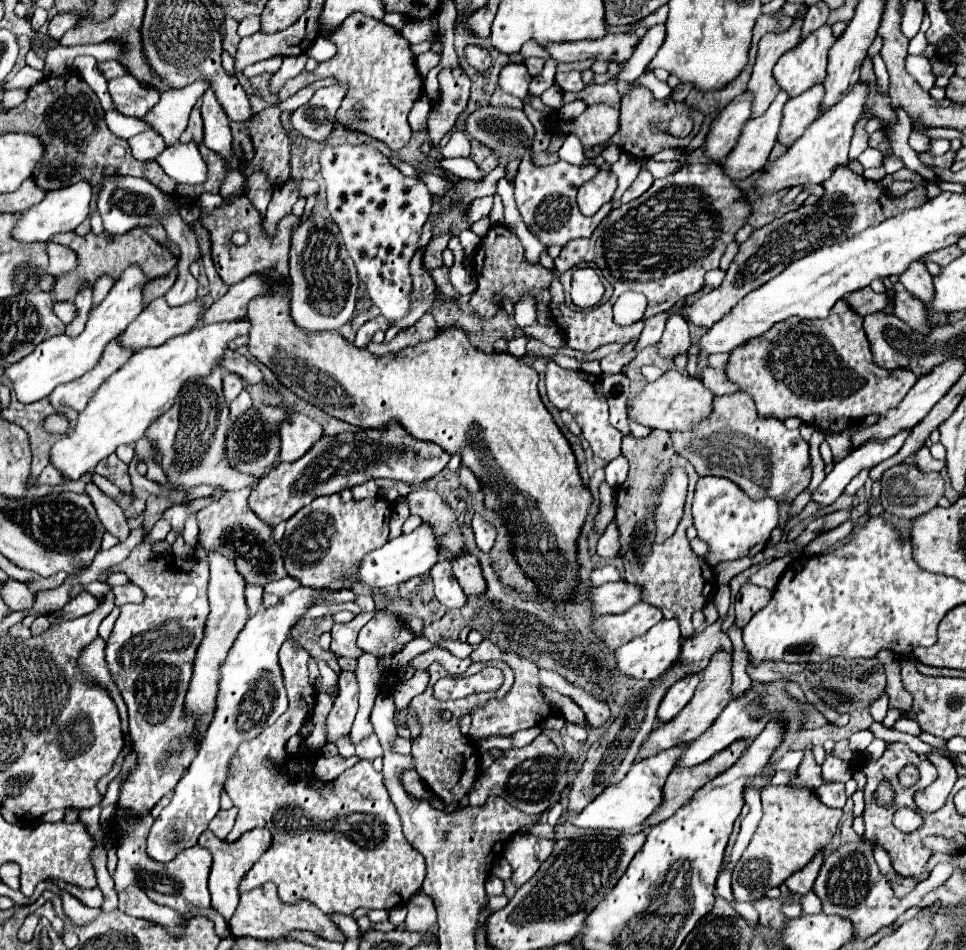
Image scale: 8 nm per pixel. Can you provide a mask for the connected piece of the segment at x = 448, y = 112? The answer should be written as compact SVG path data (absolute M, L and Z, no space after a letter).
M461 68L441 70L441 82L439 82L441 96L427 118L427 134L435 146L455 126L457 118L465 112L469 90L471 82Z

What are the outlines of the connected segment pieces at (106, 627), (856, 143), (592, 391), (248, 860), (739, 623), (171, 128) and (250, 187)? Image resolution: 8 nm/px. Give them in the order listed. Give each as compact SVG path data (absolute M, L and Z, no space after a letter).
M115 608L115 610L101 622L101 626L99 626L99 636L101 636L103 640L109 638L109 634L111 634L111 630L113 630L113 624L115 624L117 616L119 616L119 608Z
M861 118L861 120L857 122L857 126L855 126L855 136L853 136L851 148L849 148L849 158L851 158L851 160L857 160L859 154L867 148L867 132L863 130L863 126L865 126L867 120L869 120L869 118Z
M554 361L547 362L545 370L545 388L551 404L557 410L569 410L577 424L583 430L585 440L589 442L593 454L599 454L603 460L613 460L621 454L621 432L609 422L609 406L601 390L601 378L585 374L583 370L565 370Z
M205 830L197 842L199 846L207 848L213 854L213 866L211 866L211 874L209 874L209 892L211 892L211 906L217 910L217 914L221 914L225 918L225 922L231 920L231 916L237 910L239 904L239 884L245 876L247 870L251 870L251 866L259 860L259 856L263 852L267 852L267 848L271 846L271 832L267 830L251 830L245 832L241 840L237 842L223 842L219 840L213 832Z
M751 584L743 586L735 600L735 626L745 628L745 624L761 608L765 608L769 600L771 600L771 592L767 588L759 588L759 586L751 586Z
M197 80L187 88L161 92L161 100L143 116L143 122L165 140L165 146L173 146L187 128L191 108L207 88L211 88L209 80Z
M253 172L245 178L245 194L251 198L251 202L263 216L271 200L271 194L273 194L273 184L263 172Z

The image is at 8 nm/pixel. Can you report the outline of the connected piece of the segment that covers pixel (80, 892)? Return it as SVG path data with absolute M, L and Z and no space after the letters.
M53 880L61 890L69 892L71 896L75 896L81 904L89 906L89 908L99 908L103 904L103 896L101 896L101 890L99 888L93 888L93 890L83 890L83 888L77 888L73 884L65 884L63 880Z

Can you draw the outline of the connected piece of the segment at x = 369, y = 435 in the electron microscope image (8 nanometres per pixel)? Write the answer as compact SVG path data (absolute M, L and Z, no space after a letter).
M391 424L391 428L385 430L361 430L357 434L323 436L315 448L303 456L303 460L297 460L295 464L281 462L271 472L267 472L267 476L263 476L251 488L247 504L259 520L269 526L277 526L323 494L335 494L373 478L423 484L425 480L437 476L447 462L449 454L445 450L441 450L437 444L419 442L413 436L407 436L407 432L403 432L403 428L397 424Z

